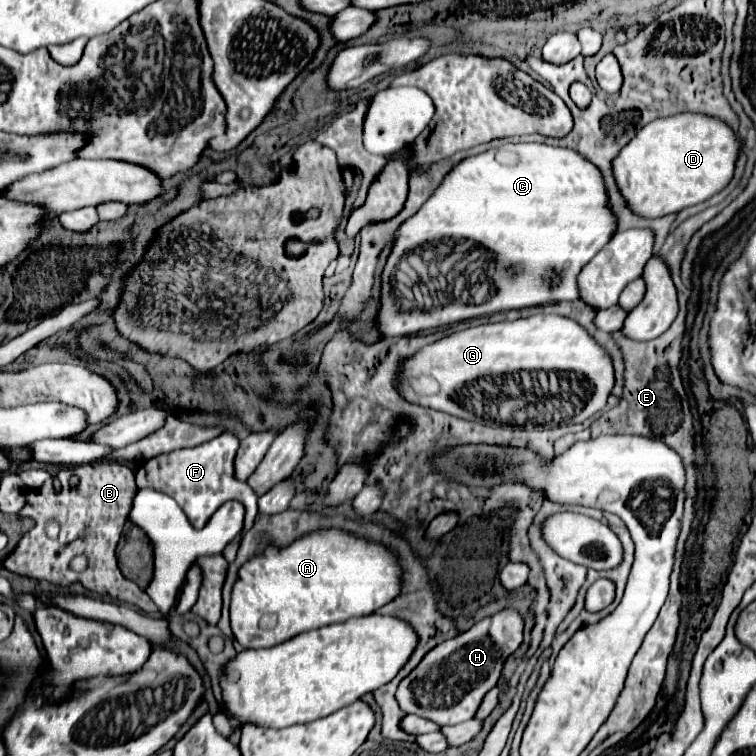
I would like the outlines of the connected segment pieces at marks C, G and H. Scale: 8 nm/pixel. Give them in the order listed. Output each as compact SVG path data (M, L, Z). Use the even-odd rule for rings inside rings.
M504 143L480 155L466 157L442 179L442 183L436 187L432 197L396 229L392 253L388 255L382 273L376 329L382 337L396 337L396 335L418 333L424 329L436 329L442 325L452 325L464 319L482 317L496 311L544 305L544 301L574 301L578 299L576 277L580 269L612 239L614 231L616 231L616 219L612 211L606 207L606 193L600 171L590 161L584 161L584 157L580 157L576 151L542 145L542 143ZM443 238L474 241L492 255L488 257L492 259L490 261L492 269L488 269L488 279L494 285L494 293L482 305L470 305L470 303L460 305L460 301L452 301L452 299L460 299L460 295L456 295L454 291L456 289L454 279L442 279L438 281L438 287L434 279L430 281L432 283L430 301L436 301L436 297L444 297L444 303L438 301L430 307L412 309L412 311L400 309L402 301L398 299L400 295L396 295L396 267L400 257L416 249L416 245Z
M532 315L528 319L488 323L464 331L454 331L430 345L424 345L412 357L400 361L396 383L398 393L408 403L436 409L452 417L476 421L488 427L532 431L584 423L596 411L604 409L606 397L614 387L614 369L604 349L576 321L560 315ZM554 373L558 379L562 375L568 377L568 391L562 389L560 383L556 383L554 389Z
M504 609L474 623L468 631L436 645L420 665L400 681L396 701L404 713L412 713L438 725L456 725L474 717L482 697L496 685L502 663L522 643L522 617L516 609Z

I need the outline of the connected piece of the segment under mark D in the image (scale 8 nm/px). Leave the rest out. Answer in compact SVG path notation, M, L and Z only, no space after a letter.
M680 113L644 125L612 159L612 175L628 209L646 219L678 213L724 189L740 151L734 131L720 119L700 113Z

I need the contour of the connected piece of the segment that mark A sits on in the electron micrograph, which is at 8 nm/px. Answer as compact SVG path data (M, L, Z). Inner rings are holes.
M324 529L296 539L290 547L266 549L264 555L252 557L252 561L244 563L238 571L238 581L232 591L230 603L230 623L236 641L242 647L260 649L274 647L292 639L298 633L320 629L332 623L348 621L352 617L362 617L374 613L380 605L392 601L396 593L400 593L400 567L396 557L382 545L368 543L350 533L338 529ZM276 615L276 627L264 629L264 617Z

